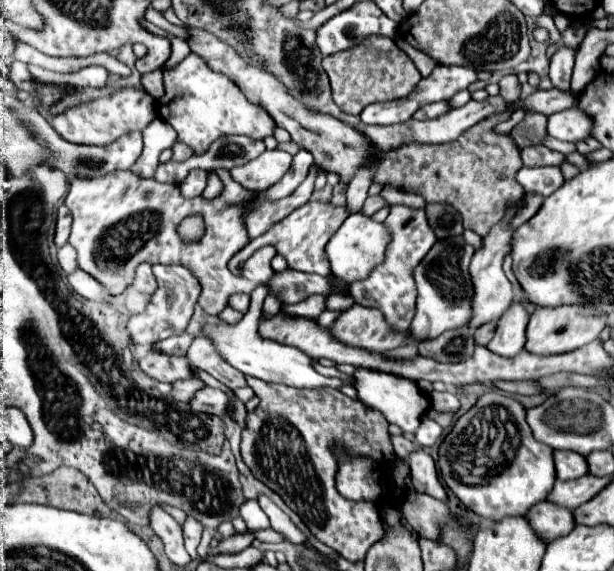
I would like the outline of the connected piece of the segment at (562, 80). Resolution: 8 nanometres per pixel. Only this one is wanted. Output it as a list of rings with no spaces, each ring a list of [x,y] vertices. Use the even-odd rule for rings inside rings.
[[[560,48],[550,58],[550,80],[556,90],[570,92],[572,68],[574,68],[574,50],[570,50],[570,48]]]

